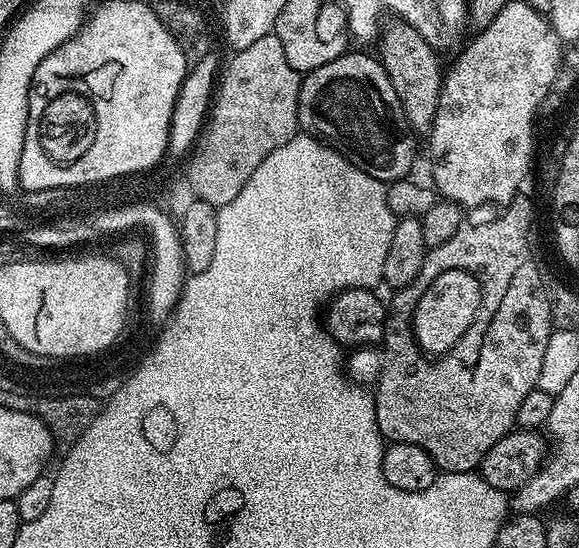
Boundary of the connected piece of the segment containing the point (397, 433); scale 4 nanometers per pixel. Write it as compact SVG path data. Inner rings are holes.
M521 200L521 204L513 204L511 210L505 208L499 218L483 218L482 220L462 219L461 225L451 238L447 239L443 245L428 249L423 258L423 266L419 270L417 277L407 286L396 289L392 293L393 297L387 300L387 311L385 313L385 338L383 341L383 359L381 361L381 377L377 379L375 385L375 418L381 431L382 437L386 441L398 444L407 442L411 446L419 446L431 454L431 458L437 464L441 472L472 472L480 469L481 459L503 438L508 432L514 431L519 414L519 406L523 403L523 398L531 394L533 388L542 383L541 371L543 370L543 354L547 354L547 342L553 331L549 329L549 324L545 324L545 300L541 297L541 288L537 288L537 271L533 265L533 260L529 260L529 248L527 247L527 225L529 224L529 204ZM452 268L469 269L477 276L481 284L481 308L478 310L477 317L470 324L470 328L463 334L462 338L445 355L438 355L436 358L430 358L422 351L420 345L413 335L413 311L420 300L420 296L427 290L429 283L443 274L444 271Z

